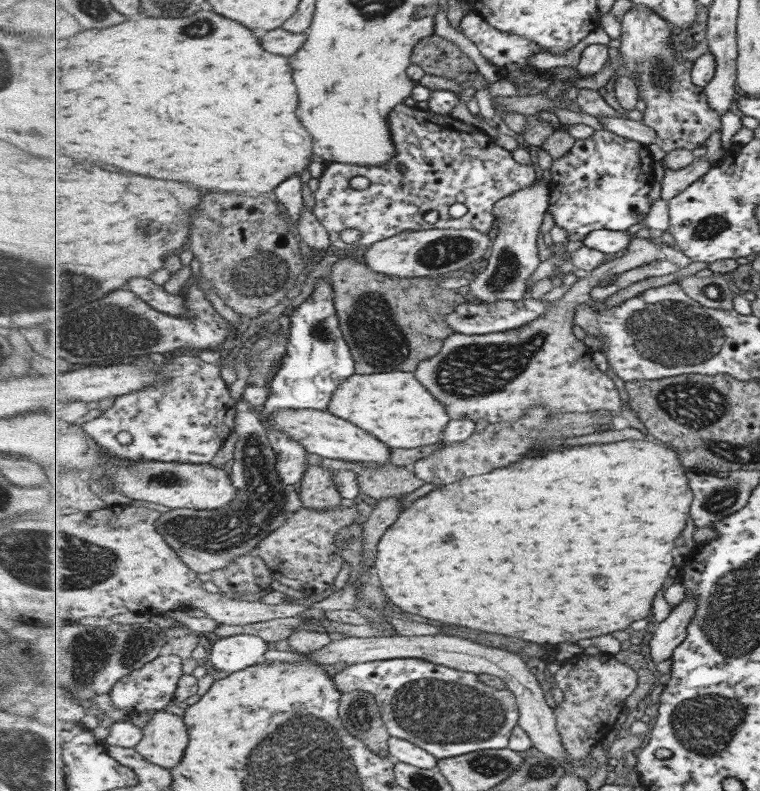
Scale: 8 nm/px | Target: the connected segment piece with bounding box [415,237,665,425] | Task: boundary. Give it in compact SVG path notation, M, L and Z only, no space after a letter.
M633 237L625 254L612 257L606 264L590 271L588 278L576 281L567 294L547 307L547 314L539 320L523 328L507 332L495 332L488 335L466 335L455 332L445 339L442 351L431 359L423 360L417 367L416 377L421 384L427 386L433 397L441 401L448 409L451 419L470 418L477 422L485 418L491 425L504 420L517 422L536 404L544 404L546 408L556 413L589 413L599 410L621 411L621 392L617 384L605 374L605 368L593 360L593 351L589 349L575 334L573 321L577 307L592 298L594 287L610 275L624 274L656 261L665 259L662 245L650 238Z

